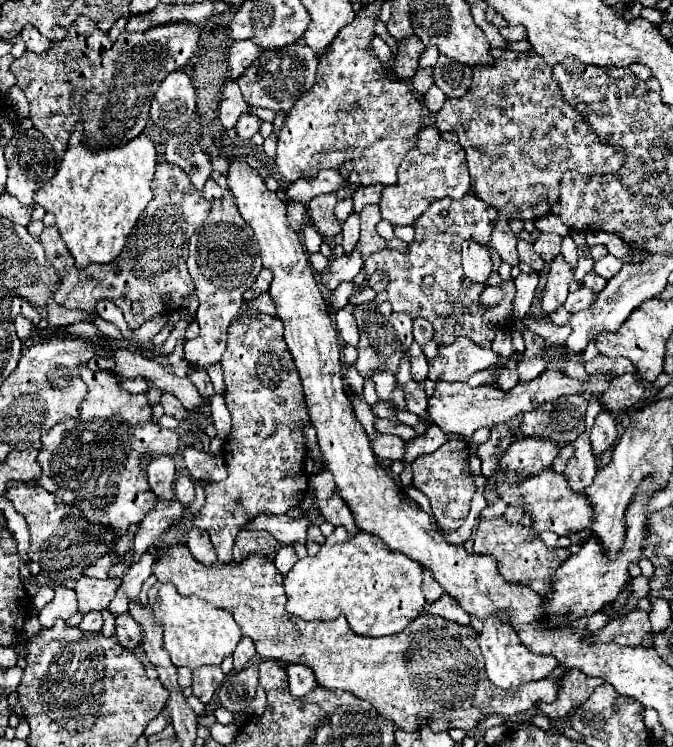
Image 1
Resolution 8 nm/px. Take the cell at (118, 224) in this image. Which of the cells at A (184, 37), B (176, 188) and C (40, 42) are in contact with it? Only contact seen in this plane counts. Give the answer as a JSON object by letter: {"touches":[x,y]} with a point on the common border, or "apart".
{"A":{"touches":[88,145]},"B":{"touches":[126,237]},"C":"apart"}

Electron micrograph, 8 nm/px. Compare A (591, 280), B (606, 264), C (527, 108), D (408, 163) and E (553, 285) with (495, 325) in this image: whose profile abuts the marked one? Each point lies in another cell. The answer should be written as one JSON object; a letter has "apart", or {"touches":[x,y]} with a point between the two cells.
{"A":"apart","B":"apart","C":{"touches":[476,195]},"D":{"touches":[424,211]},"E":"apart"}

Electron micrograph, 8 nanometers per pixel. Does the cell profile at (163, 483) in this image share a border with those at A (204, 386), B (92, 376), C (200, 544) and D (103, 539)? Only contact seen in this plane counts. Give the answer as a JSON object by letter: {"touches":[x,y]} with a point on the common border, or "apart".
{"A":"apart","B":{"touches":[148,484]},"C":"apart","D":"apart"}

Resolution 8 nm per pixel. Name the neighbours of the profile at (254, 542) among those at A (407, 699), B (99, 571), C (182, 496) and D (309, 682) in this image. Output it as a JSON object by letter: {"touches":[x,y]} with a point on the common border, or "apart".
{"A":{"touches":[254,553]},"B":"apart","C":"apart","D":"apart"}

